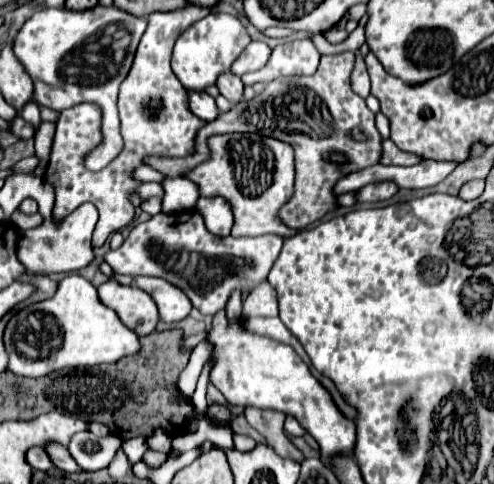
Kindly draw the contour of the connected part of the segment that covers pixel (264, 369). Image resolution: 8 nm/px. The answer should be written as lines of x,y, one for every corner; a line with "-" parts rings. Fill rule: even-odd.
225,310
213,316
213,326
207,332
205,340
213,346
209,356
209,360
213,362
209,382
225,396
225,400
231,406
271,408
295,416
299,424
319,442
323,464
335,452
353,450
355,446
353,420
347,420
337,410
329,392
311,376
307,364
297,356
297,352
291,346
249,332
241,318
229,320

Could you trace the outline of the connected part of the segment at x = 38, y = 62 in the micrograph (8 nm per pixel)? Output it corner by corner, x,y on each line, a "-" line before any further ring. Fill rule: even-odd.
97,6
89,12
43,8
35,12
15,36
13,52
25,64
27,74
37,86
37,104
57,112
81,102
97,102
103,108
103,144
85,158
85,166
89,170
105,168
123,148
117,92
119,84
131,70
135,50
145,28
145,18
129,16
129,12
121,12
115,6

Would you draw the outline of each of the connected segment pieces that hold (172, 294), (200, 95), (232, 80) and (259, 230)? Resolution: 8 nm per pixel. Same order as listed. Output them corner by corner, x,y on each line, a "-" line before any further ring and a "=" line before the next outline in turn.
135,276
133,286
145,290
157,304
159,308
159,318
163,322
177,322
183,320
191,312
191,302
185,296
183,290
173,286
171,282
163,278
153,278
153,276
=
187,92
187,104
189,104
189,110
205,122
215,120
219,114
215,100
207,92
=
225,72
217,78
217,84
219,92
229,100
229,102
239,102
243,98
243,82
239,80
239,76
231,74
231,72
=
219,134
211,136
207,146
211,156
183,176
197,184
201,196
221,196
229,202
235,216
233,236
277,234
289,238
297,234
277,218
277,210
293,194
295,182
293,148
289,144
261,134

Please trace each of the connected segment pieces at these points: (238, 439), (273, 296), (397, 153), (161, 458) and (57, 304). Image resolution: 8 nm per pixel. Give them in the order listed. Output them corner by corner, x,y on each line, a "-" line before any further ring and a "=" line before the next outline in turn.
235,434
233,444
235,444
235,450
239,450
239,452
249,452
255,448
255,440
245,434
=
267,280
257,284
257,288
245,296
243,318
249,320
255,316
277,316
277,292
=
383,140
383,154
381,154
379,164
385,164
385,166
415,166
419,162
421,162
419,156
413,156
409,152
399,150
391,140
=
147,450
143,454
143,462
149,466
149,468
159,468
163,462
167,460
165,452
155,452
155,450
=
79,274
65,276
59,282
57,292
51,298
37,302
37,304
29,304
23,310
19,310
17,314
13,314
5,326
3,342
5,342
7,356
9,356
7,370
13,374
19,374
19,376
29,376
29,378
47,376
65,366
79,368
79,366
113,364
123,356
139,352
139,338
129,328
123,326
123,322
119,320
119,316
113,310
109,310
105,304
101,304
95,286

